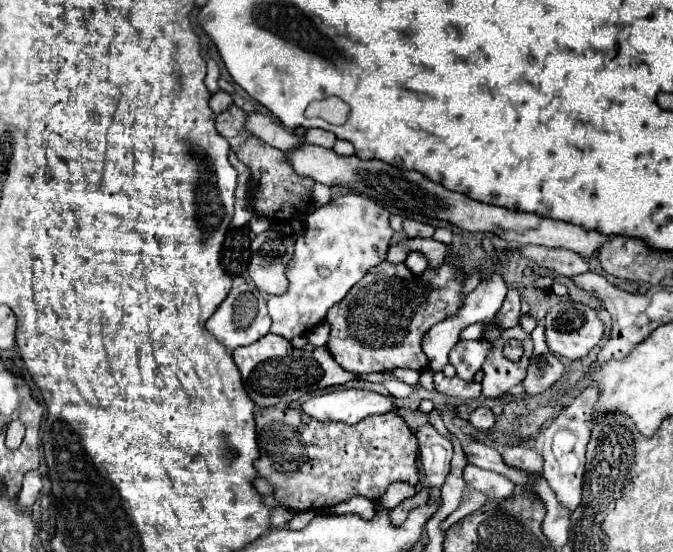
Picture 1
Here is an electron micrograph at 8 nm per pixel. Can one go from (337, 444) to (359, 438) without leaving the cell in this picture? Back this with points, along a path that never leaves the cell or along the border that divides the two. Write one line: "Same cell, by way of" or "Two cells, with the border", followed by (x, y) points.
Same cell, by way of (347, 437)

